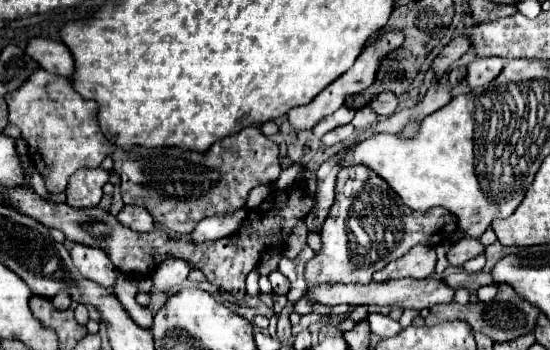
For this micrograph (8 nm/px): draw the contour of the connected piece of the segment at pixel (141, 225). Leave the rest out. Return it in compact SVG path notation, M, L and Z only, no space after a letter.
M124 206L122 212L118 214L118 220L124 226L128 226L132 230L138 230L138 232L150 232L154 228L152 216L140 206Z

